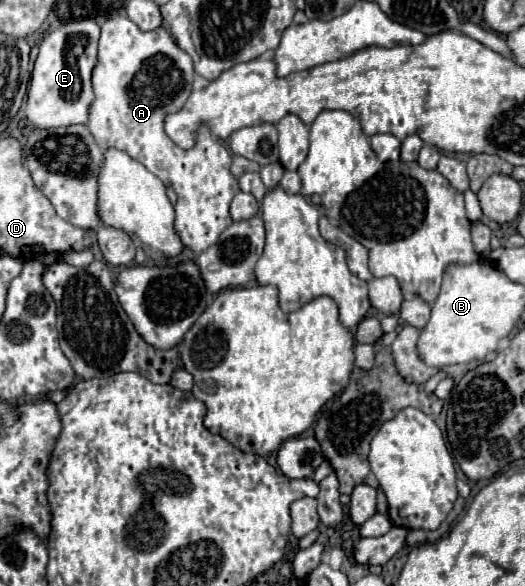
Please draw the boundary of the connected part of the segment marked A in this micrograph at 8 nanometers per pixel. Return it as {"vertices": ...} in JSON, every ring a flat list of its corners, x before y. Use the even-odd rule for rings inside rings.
{"vertices":[[117,16,101,26,97,64,91,80,95,100,89,108,87,128,95,142,103,150,117,148,127,152,177,194,175,232,185,248,201,254,231,226,229,204,239,192,239,184,229,170,233,156,211,136,205,124,199,126,195,146,189,150,179,148,163,130,165,116,179,112,191,94,191,56,175,44,165,26,143,32,127,16]]}

